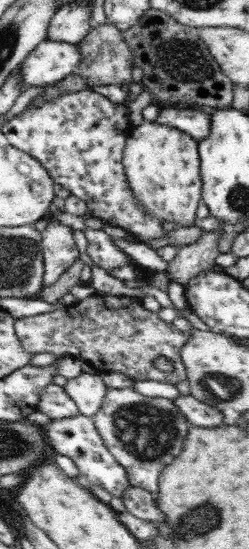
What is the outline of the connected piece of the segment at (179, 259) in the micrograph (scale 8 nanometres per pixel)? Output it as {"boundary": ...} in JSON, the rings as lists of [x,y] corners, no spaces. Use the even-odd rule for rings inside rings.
{"boundary":[[[223,229],[221,234],[203,232],[197,242],[178,247],[167,270],[163,271],[168,284],[185,286],[188,280],[201,270],[216,266],[216,257],[220,254],[217,242],[223,233]]]}

